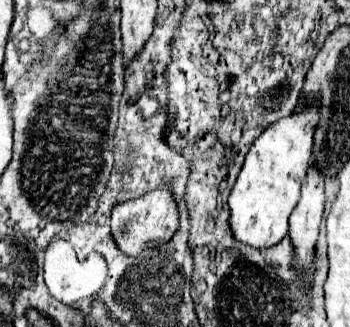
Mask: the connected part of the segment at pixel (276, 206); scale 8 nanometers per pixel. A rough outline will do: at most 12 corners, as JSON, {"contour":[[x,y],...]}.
{"contour":[[320,96],[270,124],[228,198],[234,238],[268,248],[312,158]]}

